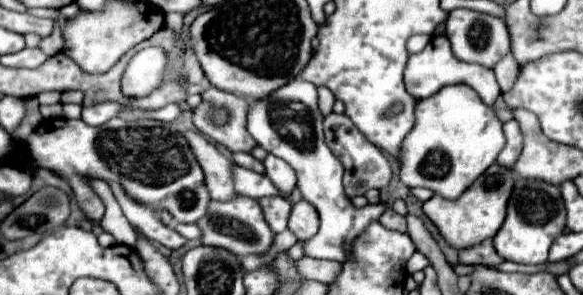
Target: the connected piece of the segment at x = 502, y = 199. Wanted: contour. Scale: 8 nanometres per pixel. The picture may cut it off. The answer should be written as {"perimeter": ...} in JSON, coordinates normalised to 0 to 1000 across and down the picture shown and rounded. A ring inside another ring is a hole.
{"perimeter":[[[847,553],[786,675],[768,681],[762,668],[744,661],[741,675],[734,675],[727,688],[724,708],[727,708],[731,736],[751,769],[762,817],[772,837],[792,851],[792,844],[813,837],[816,824],[827,824],[830,810],[840,810],[854,790],[854,776],[861,769],[864,736],[868,736],[868,688],[875,675],[878,634],[882,634],[882,607],[878,607],[875,573],[864,573],[854,553]]]}

